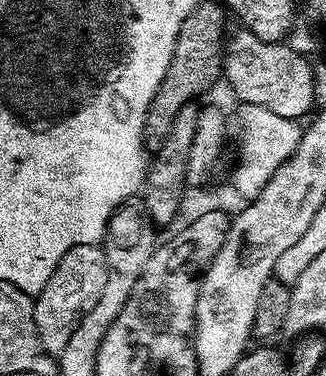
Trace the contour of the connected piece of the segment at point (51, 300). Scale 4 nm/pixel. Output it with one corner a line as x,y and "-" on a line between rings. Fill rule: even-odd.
99,244
70,247
70,251
62,255
54,275
50,275
50,283
46,283
46,287
42,287
42,291
34,297
34,319
42,347
47,353
58,355
62,347
66,347
66,342
70,340
70,335
74,335
74,327
78,327
82,315
86,315
86,311
90,311
90,307
94,307
94,303
98,303
102,296
107,274
106,255

